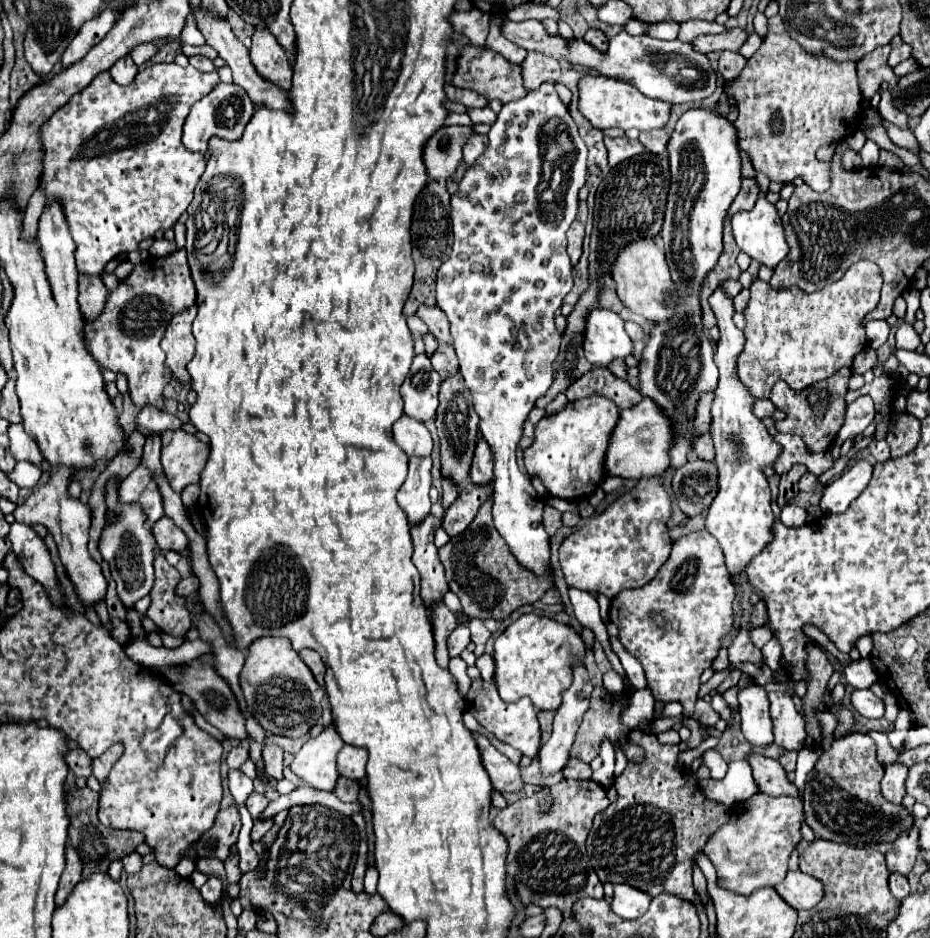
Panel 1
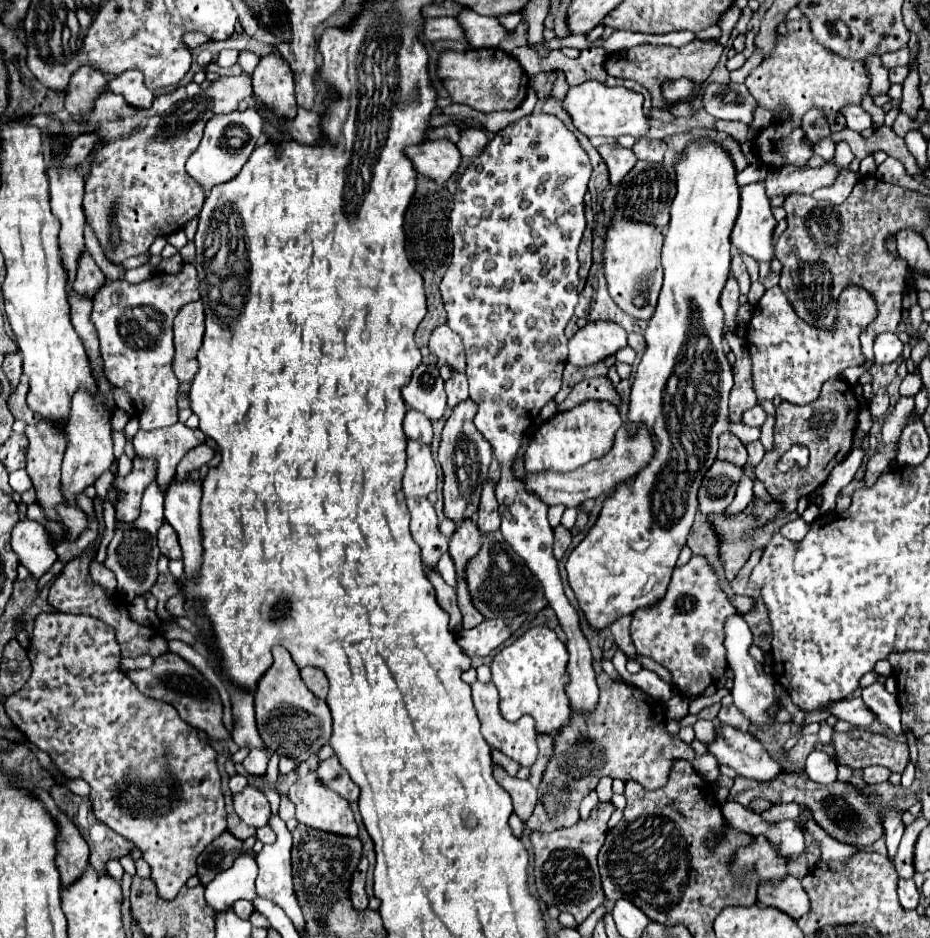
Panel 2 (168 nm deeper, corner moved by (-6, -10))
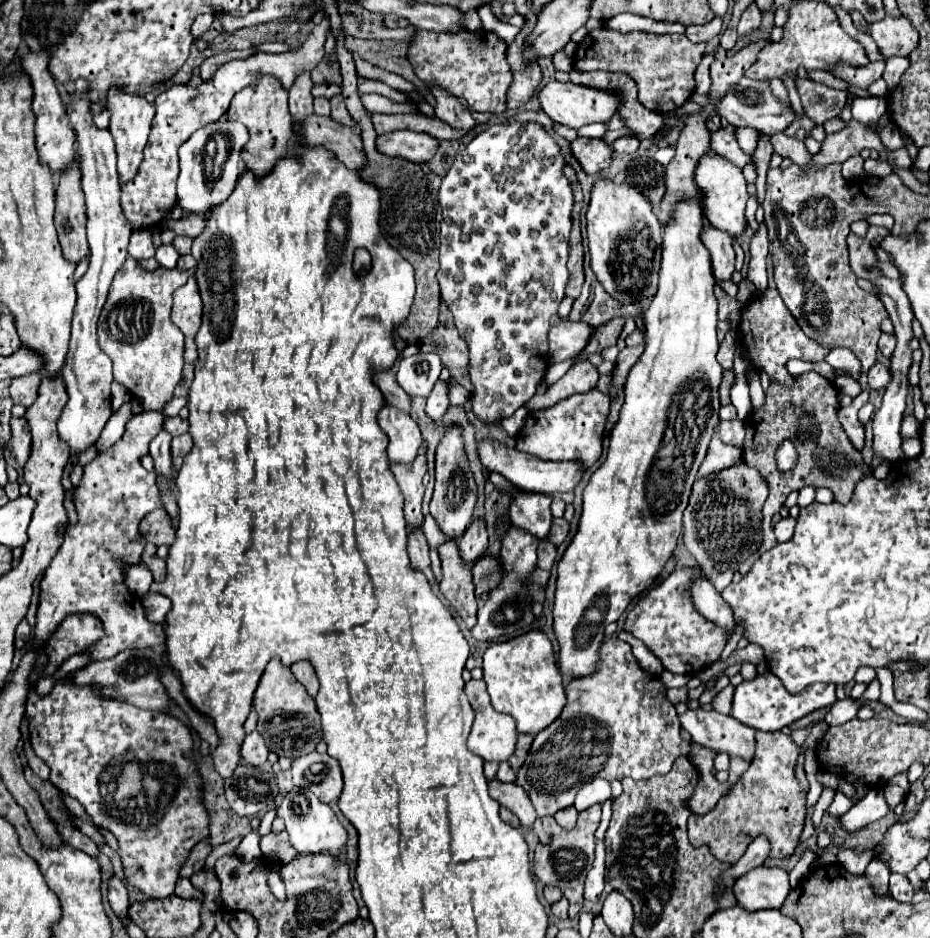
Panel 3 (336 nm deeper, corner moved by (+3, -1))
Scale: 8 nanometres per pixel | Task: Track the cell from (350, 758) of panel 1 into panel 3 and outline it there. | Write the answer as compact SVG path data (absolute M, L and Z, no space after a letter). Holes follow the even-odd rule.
M316 751L306 753L292 763L292 777L296 787L310 789L320 801L326 803L338 799L344 785L338 761Z

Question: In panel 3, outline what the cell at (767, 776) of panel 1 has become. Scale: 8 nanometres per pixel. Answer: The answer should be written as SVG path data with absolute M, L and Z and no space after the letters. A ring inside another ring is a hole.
M686 711L680 717L682 729L692 735L692 741L708 747L716 753L726 753L730 757L740 757L744 761L752 761L756 755L756 737L754 729L734 721L730 715L722 715L718 711Z

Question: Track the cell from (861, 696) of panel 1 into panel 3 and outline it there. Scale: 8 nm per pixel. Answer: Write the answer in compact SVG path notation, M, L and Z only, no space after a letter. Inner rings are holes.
M772 673L758 675L754 681L742 681L736 687L734 693L734 703L732 703L732 717L746 723L752 729L760 731L778 731L784 725L790 725L808 713L816 709L830 709L838 701L836 697L836 687L834 685L810 685L810 689L804 689L802 693L788 693L784 685L774 677Z

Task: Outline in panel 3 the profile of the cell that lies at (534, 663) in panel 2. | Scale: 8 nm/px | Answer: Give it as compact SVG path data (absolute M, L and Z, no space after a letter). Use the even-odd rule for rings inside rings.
M538 629L502 643L492 643L484 653L482 671L486 673L492 707L500 713L510 713L516 719L516 729L520 733L538 733L546 729L566 705L564 681L554 647L548 635Z

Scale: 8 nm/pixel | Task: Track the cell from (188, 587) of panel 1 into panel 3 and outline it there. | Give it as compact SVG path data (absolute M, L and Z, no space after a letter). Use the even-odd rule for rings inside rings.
M146 593L142 597L142 605L146 609L146 617L152 623L164 623L166 613L170 611L170 599L162 593Z

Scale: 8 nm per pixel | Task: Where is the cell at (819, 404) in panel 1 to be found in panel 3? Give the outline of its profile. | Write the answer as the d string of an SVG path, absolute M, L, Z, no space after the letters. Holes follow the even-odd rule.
M806 371L798 377L798 385L794 389L782 389L782 385L770 385L766 391L766 403L756 413L750 413L746 423L746 439L744 439L744 463L758 469L760 475L768 481L770 495L762 509L762 547L770 549L776 545L774 535L770 535L770 519L780 511L786 497L792 491L798 491L806 485L828 487L834 493L834 501L846 503L852 497L854 485L858 477L870 473L870 467L864 465L862 455L848 441L840 421L838 421L838 389L816 371ZM792 439L798 449L798 465L782 473L776 469L774 451L784 441Z

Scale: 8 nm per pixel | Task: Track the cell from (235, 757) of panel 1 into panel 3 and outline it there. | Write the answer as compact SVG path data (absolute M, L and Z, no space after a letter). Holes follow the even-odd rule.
M258 731L246 735L240 753L242 753L244 763L254 765L254 767L260 767L260 765L264 765L268 761L268 747L262 741L262 735Z

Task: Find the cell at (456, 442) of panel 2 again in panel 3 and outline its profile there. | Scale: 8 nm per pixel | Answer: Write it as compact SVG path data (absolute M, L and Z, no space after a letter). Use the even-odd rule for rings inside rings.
M450 425L444 433L444 437L440 439L438 447L436 447L436 485L434 485L434 497L430 503L430 513L434 515L434 519L438 521L442 533L448 539L458 539L466 527L472 521L472 511L474 511L474 503L478 499L476 493L476 483L470 471L470 463L466 459L466 449L464 449L464 439L462 439L462 427L460 425Z

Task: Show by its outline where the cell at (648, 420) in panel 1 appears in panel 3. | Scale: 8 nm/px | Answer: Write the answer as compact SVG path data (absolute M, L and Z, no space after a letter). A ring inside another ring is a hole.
M486 439L478 445L478 455L482 465L488 471L496 471L504 475L508 481L512 481L516 487L524 491L536 491L536 493L548 493L548 495L560 495L570 493L576 489L584 475L584 465L580 461L542 461L530 453L522 453L518 449L510 449L494 439Z

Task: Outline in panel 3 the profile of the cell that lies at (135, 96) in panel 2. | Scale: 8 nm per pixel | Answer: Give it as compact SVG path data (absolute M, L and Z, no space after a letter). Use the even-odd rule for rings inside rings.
M110 87L108 95L106 95L106 109L110 113L110 127L108 129L116 141L120 183L124 183L126 179L134 177L134 171L138 171L138 165L142 161L142 149L144 149L148 133L150 133L150 123L154 117L154 105L148 103L140 95L124 93L122 87Z

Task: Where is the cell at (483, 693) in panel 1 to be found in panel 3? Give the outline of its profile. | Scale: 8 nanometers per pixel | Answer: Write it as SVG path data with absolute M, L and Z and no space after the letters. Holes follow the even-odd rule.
M476 679L466 681L464 693L468 695L468 701L470 701L470 705L476 711L476 719L474 719L474 725L472 725L472 733L468 737L468 749L472 753L480 755L486 761L498 761L498 763L508 761L514 755L514 751L516 751L516 737L518 737L514 717L502 715L502 713L494 711L494 707L490 705L490 697L486 693L486 683L482 679L480 681L476 681Z

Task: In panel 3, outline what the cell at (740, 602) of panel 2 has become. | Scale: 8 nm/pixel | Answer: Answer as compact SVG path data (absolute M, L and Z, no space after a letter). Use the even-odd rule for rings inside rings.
M738 465L724 469L718 477L696 479L690 495L690 503L684 511L684 545L698 561L698 567L710 579L718 593L730 585L730 573L712 571L712 565L740 565L742 559L758 551L762 543L762 505L768 497L768 485L756 469Z

